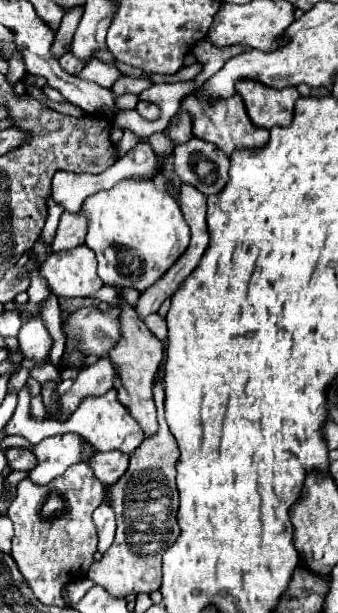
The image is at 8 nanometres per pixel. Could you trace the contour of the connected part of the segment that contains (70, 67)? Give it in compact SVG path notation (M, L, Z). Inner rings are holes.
M65 53L59 61L61 61L61 67L63 67L67 73L73 73L73 75L81 73L83 67L85 67L85 63L77 61L77 57L73 57L73 53Z

